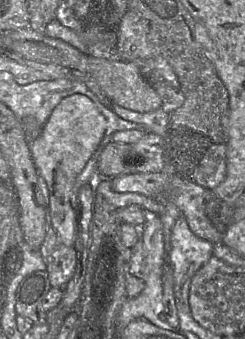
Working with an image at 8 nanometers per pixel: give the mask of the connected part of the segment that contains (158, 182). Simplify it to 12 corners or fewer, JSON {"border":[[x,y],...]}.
{"border":[[122,174],[113,191],[169,199],[190,230],[213,245],[222,233],[205,212],[206,189],[180,175]]}

